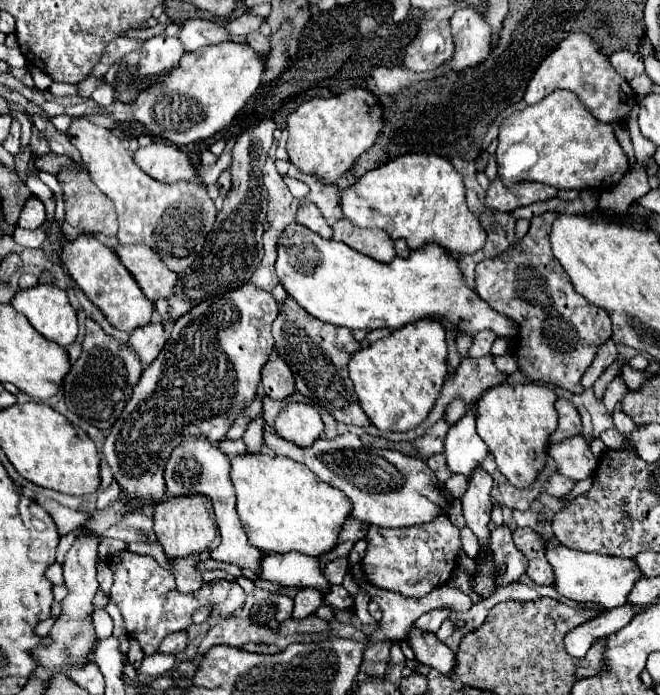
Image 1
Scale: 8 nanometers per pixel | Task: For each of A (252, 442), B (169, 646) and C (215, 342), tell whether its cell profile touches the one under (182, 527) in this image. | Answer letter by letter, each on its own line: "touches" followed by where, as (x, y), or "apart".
A: apart
B: apart
C: touches (161, 501)

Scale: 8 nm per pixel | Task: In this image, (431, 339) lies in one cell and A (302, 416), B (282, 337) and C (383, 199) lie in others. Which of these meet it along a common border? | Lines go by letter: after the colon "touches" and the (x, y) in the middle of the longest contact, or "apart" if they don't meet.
A: apart
B: touches (354, 388)
C: apart

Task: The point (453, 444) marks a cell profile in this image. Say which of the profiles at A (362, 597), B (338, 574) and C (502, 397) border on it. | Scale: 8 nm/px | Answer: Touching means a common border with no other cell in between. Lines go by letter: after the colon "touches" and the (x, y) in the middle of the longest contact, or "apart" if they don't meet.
A: apart
B: apart
C: touches (479, 434)

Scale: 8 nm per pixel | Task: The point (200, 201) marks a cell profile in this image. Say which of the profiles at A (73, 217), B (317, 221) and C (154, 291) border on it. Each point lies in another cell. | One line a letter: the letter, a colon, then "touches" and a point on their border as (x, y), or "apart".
A: touches (107, 198)
B: apart
C: touches (155, 252)

